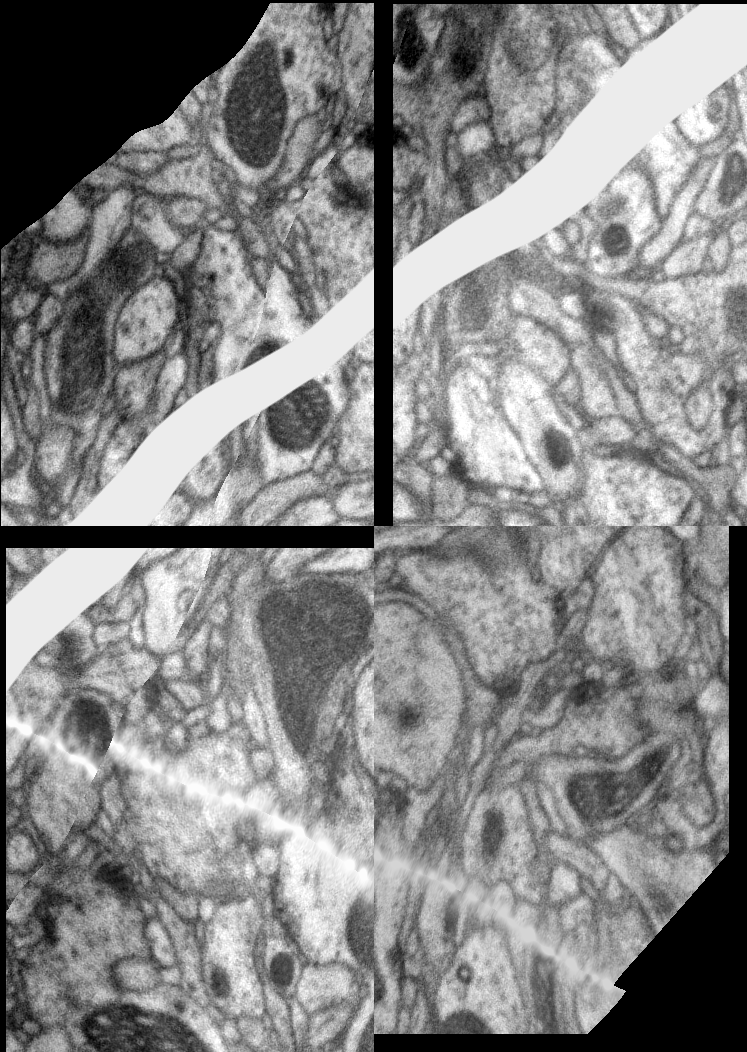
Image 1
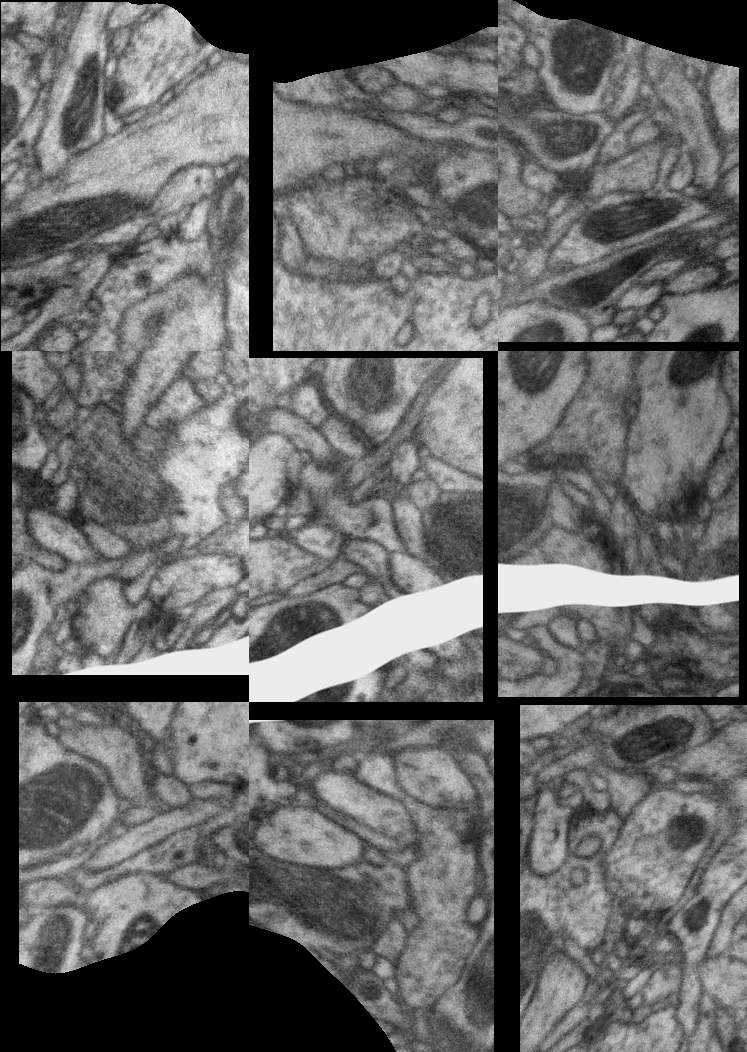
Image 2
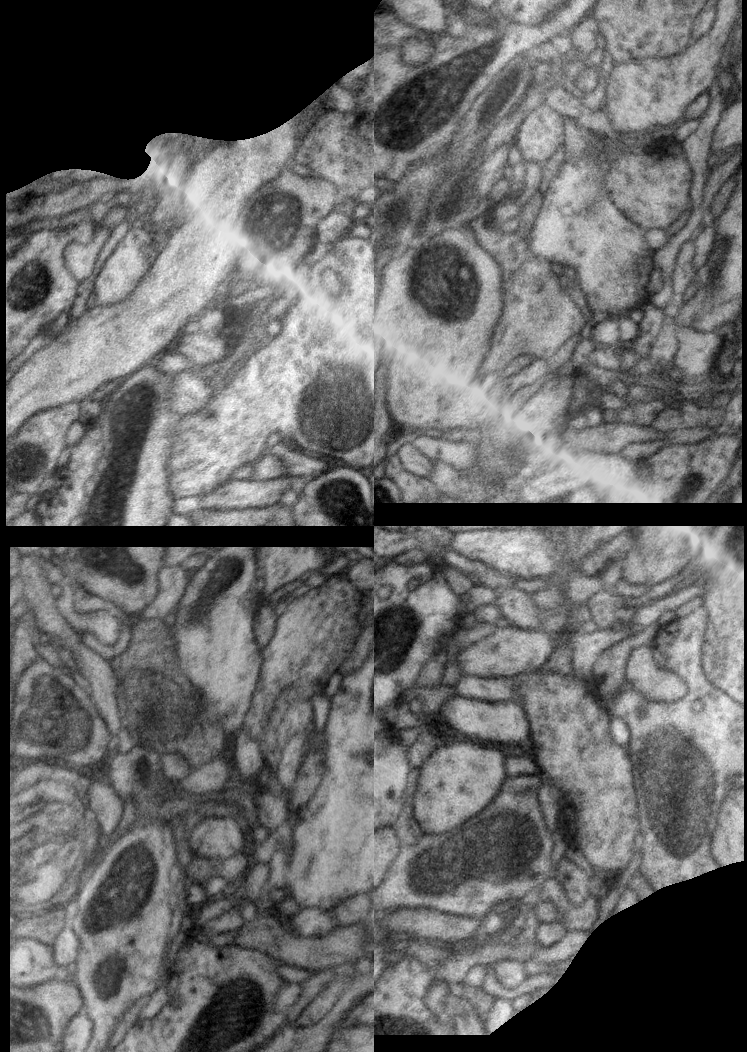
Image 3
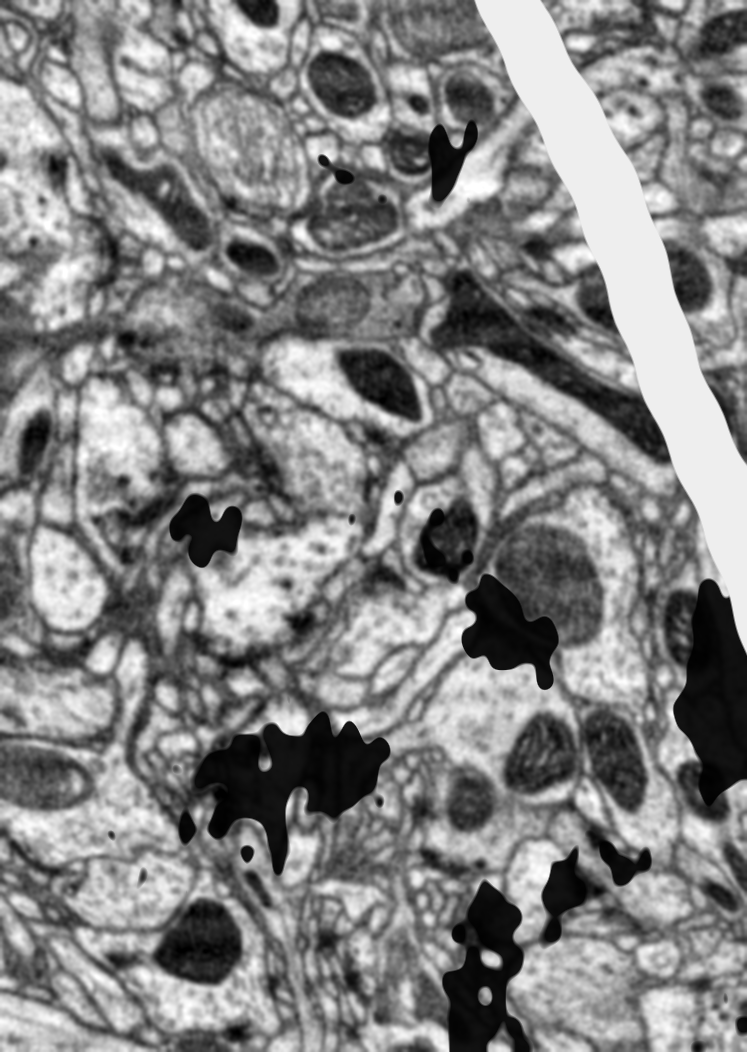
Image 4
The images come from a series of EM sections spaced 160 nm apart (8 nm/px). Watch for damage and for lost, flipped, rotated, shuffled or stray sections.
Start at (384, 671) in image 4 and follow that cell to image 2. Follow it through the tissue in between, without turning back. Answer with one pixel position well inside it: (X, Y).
(403, 461)

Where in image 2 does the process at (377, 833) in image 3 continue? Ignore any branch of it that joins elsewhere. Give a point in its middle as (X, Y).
(128, 841)

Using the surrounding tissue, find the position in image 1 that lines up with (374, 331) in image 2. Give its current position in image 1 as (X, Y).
(562, 560)

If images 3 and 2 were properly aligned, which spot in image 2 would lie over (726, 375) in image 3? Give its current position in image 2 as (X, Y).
(733, 661)

